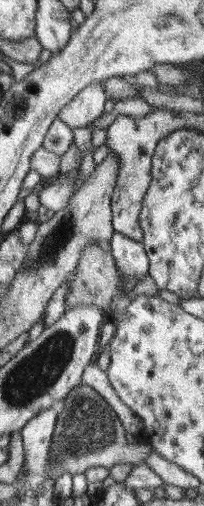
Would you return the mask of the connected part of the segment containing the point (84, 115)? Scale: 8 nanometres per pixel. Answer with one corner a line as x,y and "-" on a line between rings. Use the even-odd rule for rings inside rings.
100,83
88,85
61,109
58,118
71,129
86,127
104,113
106,99
107,92

